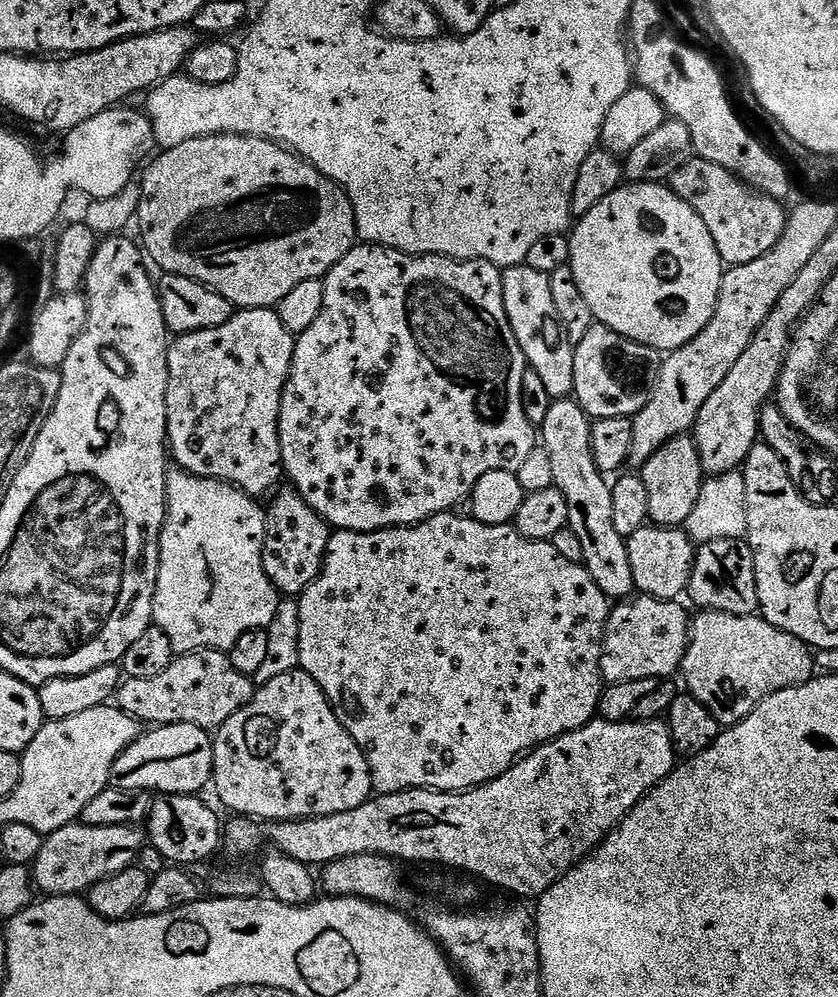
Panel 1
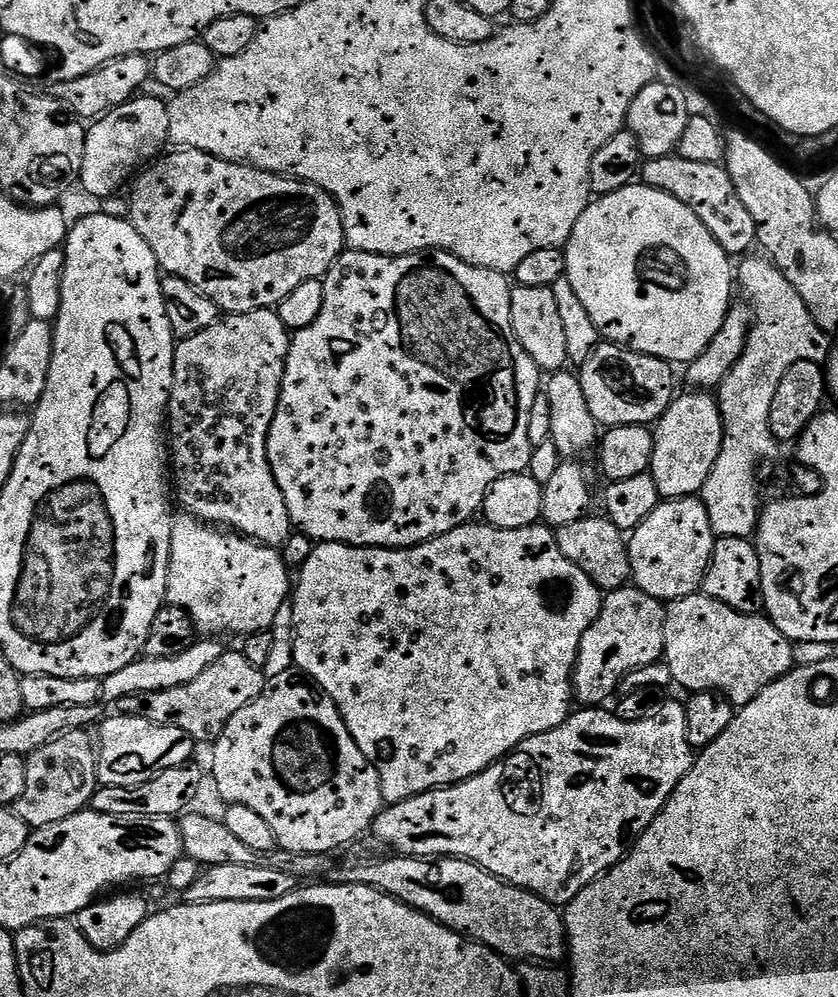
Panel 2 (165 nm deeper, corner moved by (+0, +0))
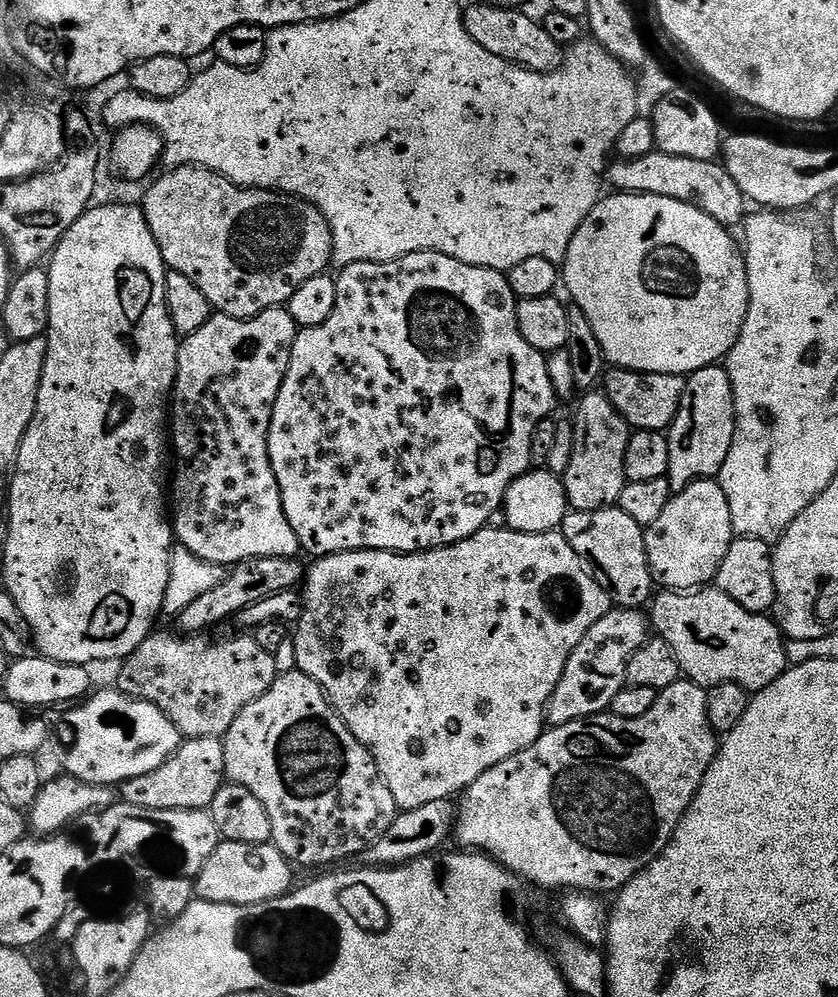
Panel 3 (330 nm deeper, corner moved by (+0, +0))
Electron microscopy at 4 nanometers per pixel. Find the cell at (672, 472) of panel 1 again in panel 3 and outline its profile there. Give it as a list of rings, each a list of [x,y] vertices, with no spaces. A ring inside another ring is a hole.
[[[713,366],[693,372],[684,382],[682,402],[674,422],[666,430],[670,442],[670,470],[667,478],[673,493],[678,493],[696,480],[719,477],[722,462],[734,442],[735,400],[730,378],[724,366]]]

